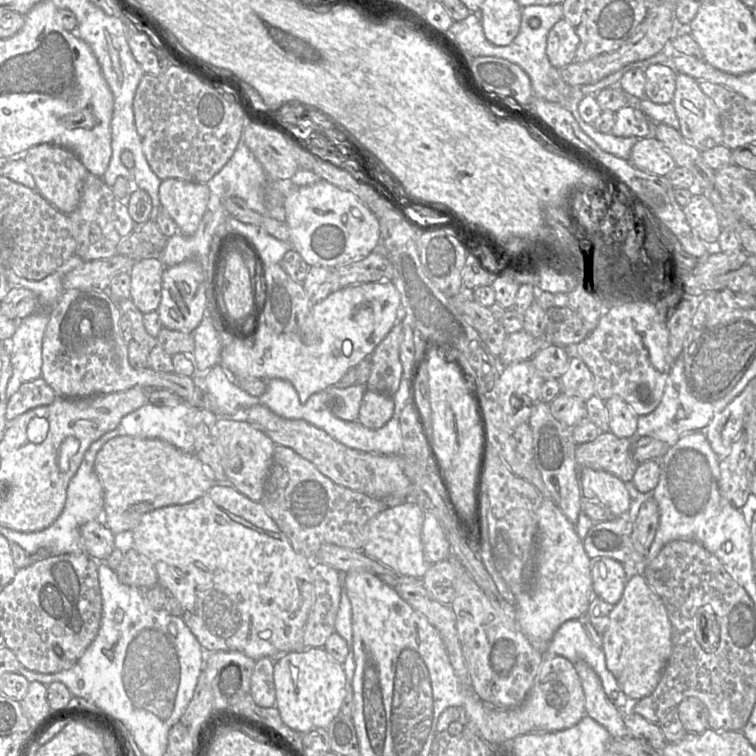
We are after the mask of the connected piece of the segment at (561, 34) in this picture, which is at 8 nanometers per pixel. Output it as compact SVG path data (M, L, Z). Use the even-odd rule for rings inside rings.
M564 18L560 19L547 35L546 54L552 66L562 69L574 62L578 44L575 27Z

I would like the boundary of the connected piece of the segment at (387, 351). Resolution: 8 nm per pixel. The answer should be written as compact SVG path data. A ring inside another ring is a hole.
M396 322L386 337L370 355L372 364L367 390L393 396L400 386L403 366L400 360L400 344L403 339L401 322Z

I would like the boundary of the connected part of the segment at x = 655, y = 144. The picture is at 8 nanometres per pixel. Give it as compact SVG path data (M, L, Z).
M653 135L639 139L628 160L636 168L659 176L666 176L677 167L670 153Z

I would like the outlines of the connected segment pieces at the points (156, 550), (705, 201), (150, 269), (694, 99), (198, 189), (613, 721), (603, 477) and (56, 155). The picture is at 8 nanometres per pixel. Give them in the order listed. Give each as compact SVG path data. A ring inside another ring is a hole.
M228 482L216 483L203 496L190 503L165 506L146 513L132 533L133 548L147 557L154 565L159 583L166 588L168 595L172 595L178 600L183 609L181 616L183 621L206 653L239 651L254 660L259 660L262 657L281 657L292 651L305 650L302 649L302 636L314 602L312 562L315 561L309 560L293 550L288 538L280 531L260 501L252 501Z
M705 194L692 195L689 203L683 207L686 220L692 230L707 244L716 244L722 231L718 214L711 200Z
M152 255L137 260L129 271L130 299L143 314L158 309L164 268L160 258Z
M677 73L676 89L672 104L680 124L680 133L701 152L723 144L721 114L714 103L700 88L699 81L683 73Z
M168 178L159 186L161 207L178 226L178 232L190 236L195 233L205 213L210 196L206 183Z
M583 660L574 666L583 687L586 715L605 727L611 738L629 736L620 710L607 697L597 673Z
M591 468L579 469L579 483L584 501L600 502L614 517L626 515L632 499L625 482L605 471Z
M42 143L29 148L23 157L37 185L37 191L56 209L70 214L80 202L84 180L89 171L71 150L51 143Z

